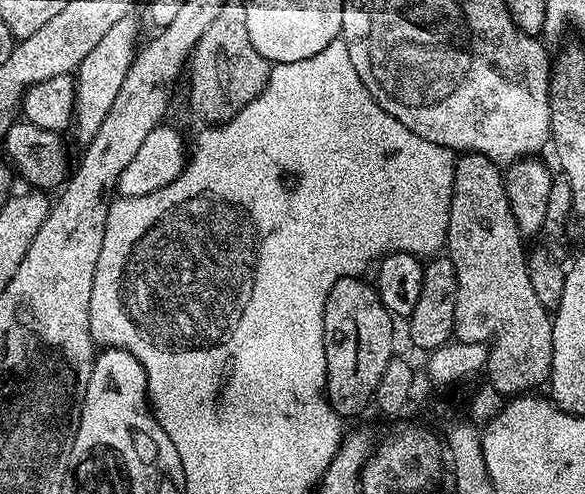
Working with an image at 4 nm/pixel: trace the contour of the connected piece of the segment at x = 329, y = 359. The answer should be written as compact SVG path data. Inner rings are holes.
M341 277L340 280L332 287L332 291L328 295L328 299L324 303L324 355L326 356L326 400L330 402L335 413L343 419L354 417L367 404L368 406L374 400L374 392L380 383L380 379L384 375L384 367L388 367L390 358L395 356L396 349L394 349L394 325L396 325L395 318L391 317L390 312L382 306L382 300L378 294L377 288L373 284L370 285L366 279L362 277Z

